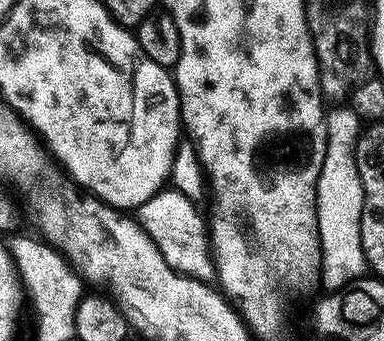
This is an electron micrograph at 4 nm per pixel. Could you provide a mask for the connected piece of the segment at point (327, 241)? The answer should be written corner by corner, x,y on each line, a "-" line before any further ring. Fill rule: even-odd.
338,105
335,111
325,112
326,152
318,169
316,213
320,237
320,283
327,292
340,291
355,279
367,274
368,264
362,244
362,210
364,185
356,165
358,136
364,130
364,120
349,105

